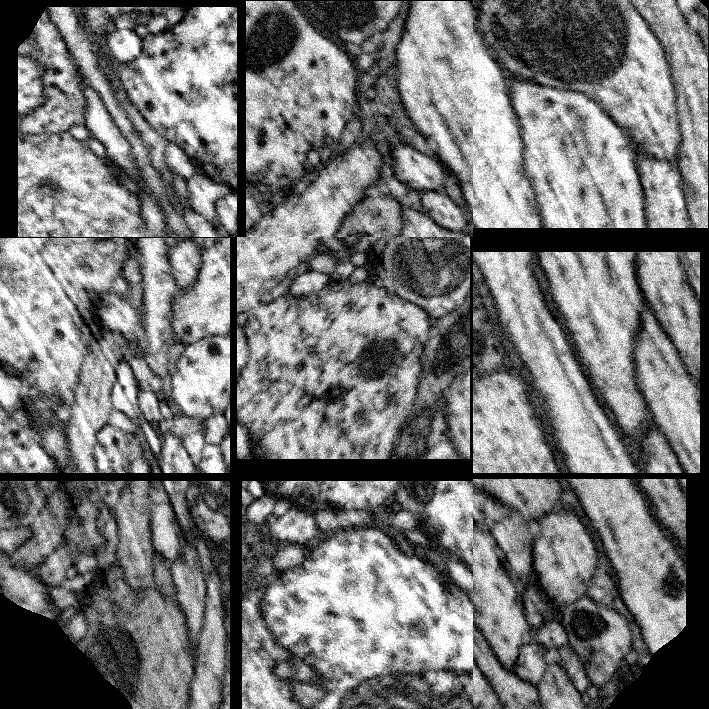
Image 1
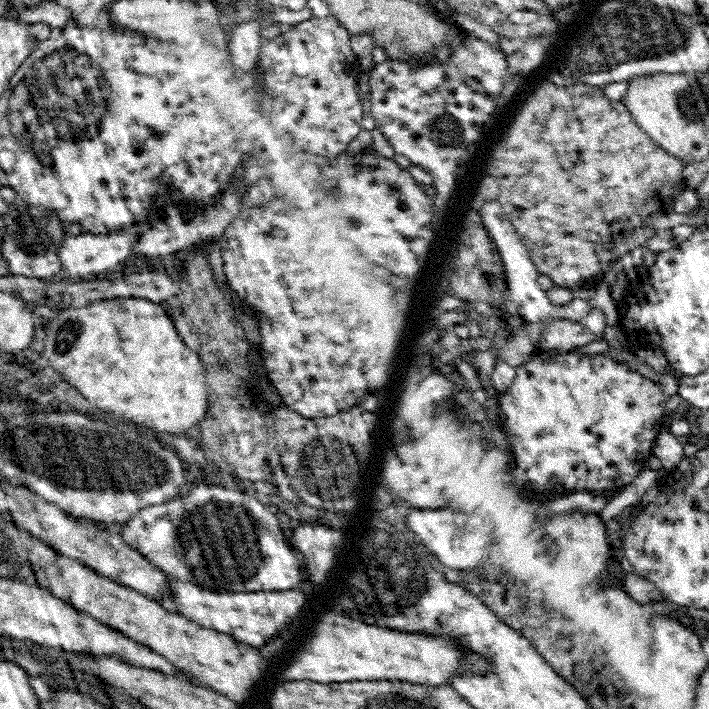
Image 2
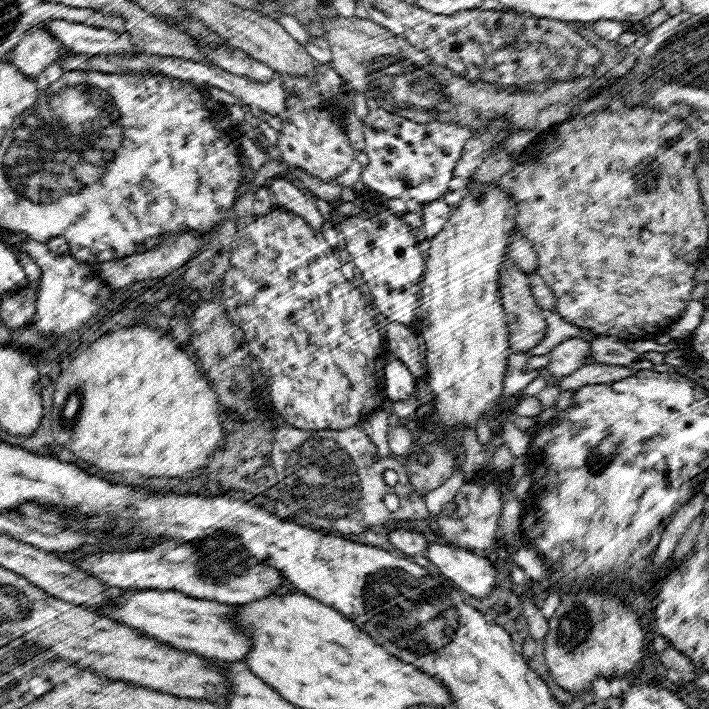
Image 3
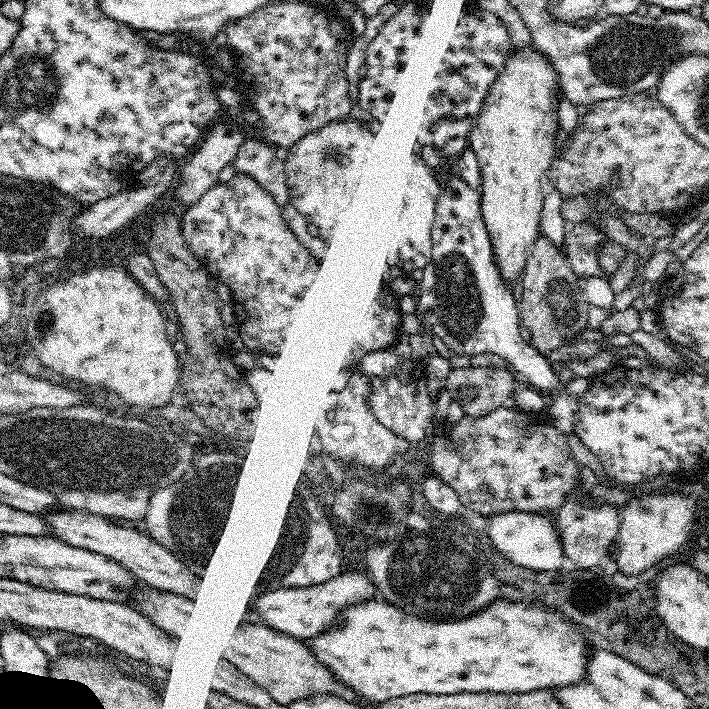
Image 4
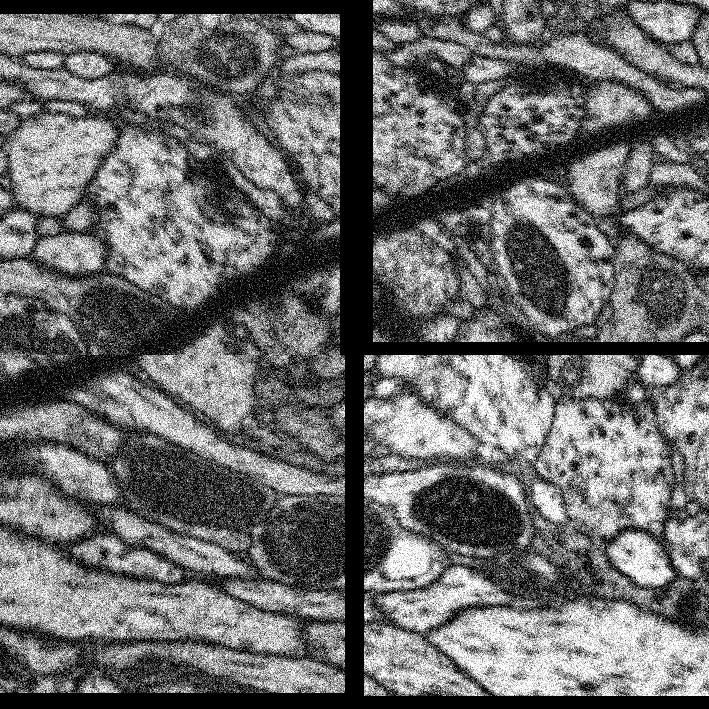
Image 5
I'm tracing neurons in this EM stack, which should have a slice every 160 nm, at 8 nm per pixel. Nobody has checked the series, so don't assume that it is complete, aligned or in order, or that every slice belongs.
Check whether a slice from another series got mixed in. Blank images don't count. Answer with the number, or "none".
none

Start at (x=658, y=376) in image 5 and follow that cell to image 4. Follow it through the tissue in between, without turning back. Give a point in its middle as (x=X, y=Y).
(x=461, y=295)

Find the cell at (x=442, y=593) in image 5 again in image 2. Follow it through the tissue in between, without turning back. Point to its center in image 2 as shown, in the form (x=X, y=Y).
(x=254, y=619)

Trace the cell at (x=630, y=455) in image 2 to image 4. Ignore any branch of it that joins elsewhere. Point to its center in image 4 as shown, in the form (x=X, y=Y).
(x=638, y=424)

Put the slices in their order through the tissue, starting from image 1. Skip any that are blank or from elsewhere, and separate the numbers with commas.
1, 3, 2, 4, 5

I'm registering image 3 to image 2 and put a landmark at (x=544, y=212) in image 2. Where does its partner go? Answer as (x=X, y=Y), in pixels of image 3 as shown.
(x=588, y=279)

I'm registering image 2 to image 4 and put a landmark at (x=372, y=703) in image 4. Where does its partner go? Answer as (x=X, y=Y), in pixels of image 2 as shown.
(x=294, y=692)

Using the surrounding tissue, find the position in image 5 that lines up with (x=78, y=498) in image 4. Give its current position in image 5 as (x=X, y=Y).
(x=172, y=525)

